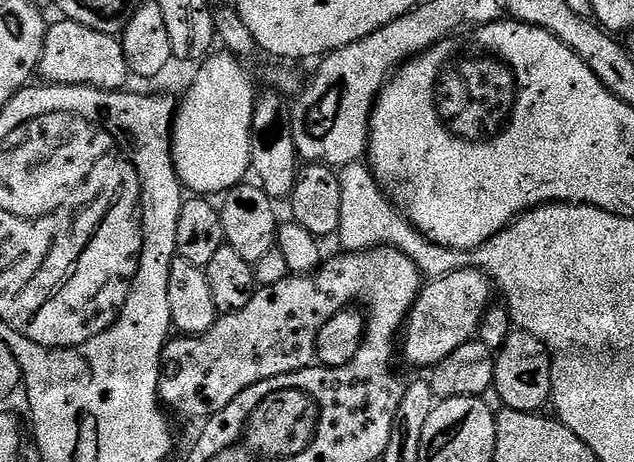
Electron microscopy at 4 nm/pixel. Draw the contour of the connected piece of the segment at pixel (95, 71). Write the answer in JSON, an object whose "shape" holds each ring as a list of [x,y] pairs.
{"shape":[[[61,18],[46,33],[38,75],[45,84],[61,83],[67,87],[97,87],[103,91],[119,91],[129,86],[130,72],[123,42],[115,35],[90,29],[72,19]]]}

